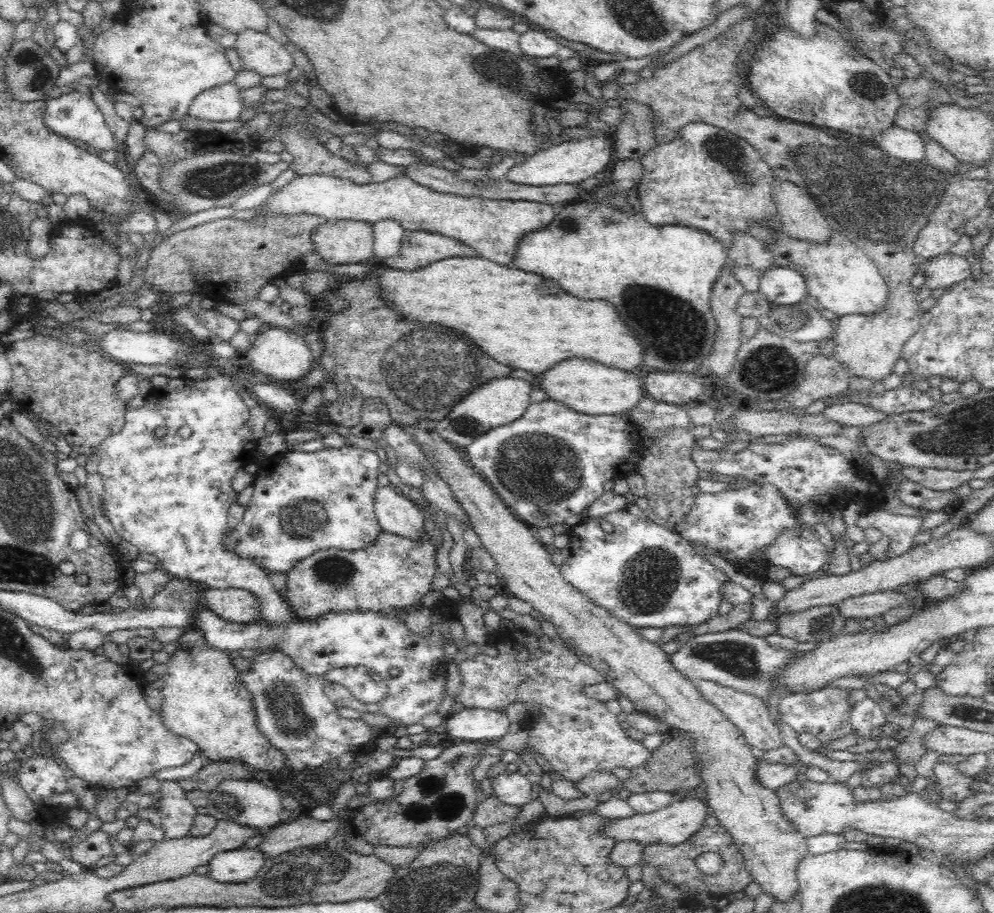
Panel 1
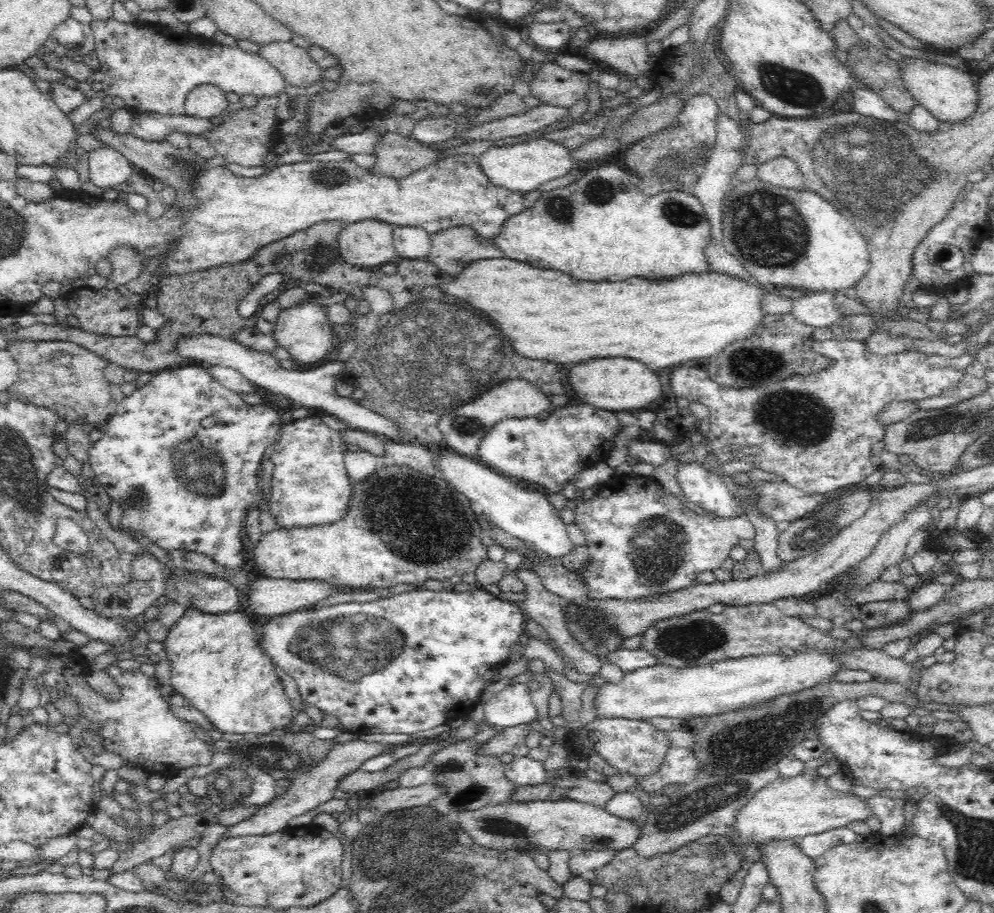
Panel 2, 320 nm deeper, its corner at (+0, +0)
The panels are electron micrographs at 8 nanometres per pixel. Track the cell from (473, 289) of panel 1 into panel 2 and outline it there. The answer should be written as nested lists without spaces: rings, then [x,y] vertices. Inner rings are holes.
[[[504,256],[468,263],[450,282],[442,283],[442,291],[470,302],[474,308],[494,318],[500,330],[510,338],[514,350],[526,358],[570,364],[572,360],[626,356],[644,362],[652,370],[660,370],[696,358],[712,358],[730,342],[754,336],[767,318],[761,307],[763,297],[777,292],[778,288],[764,287],[752,277],[744,280],[711,269],[686,272],[672,280],[656,282],[638,276],[626,278],[624,282],[582,282],[558,270],[538,268]]]

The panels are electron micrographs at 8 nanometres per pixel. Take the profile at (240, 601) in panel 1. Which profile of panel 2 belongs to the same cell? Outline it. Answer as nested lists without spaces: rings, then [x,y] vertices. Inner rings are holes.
[[[260,578],[256,582],[252,582],[247,602],[244,604],[246,612],[254,615],[258,619],[267,619],[269,617],[280,616],[290,611],[298,609],[308,609],[312,607],[314,602],[324,600],[336,593],[347,590],[344,587],[334,587],[330,583],[318,581],[318,579],[311,580],[292,580],[292,579],[272,579]]]

